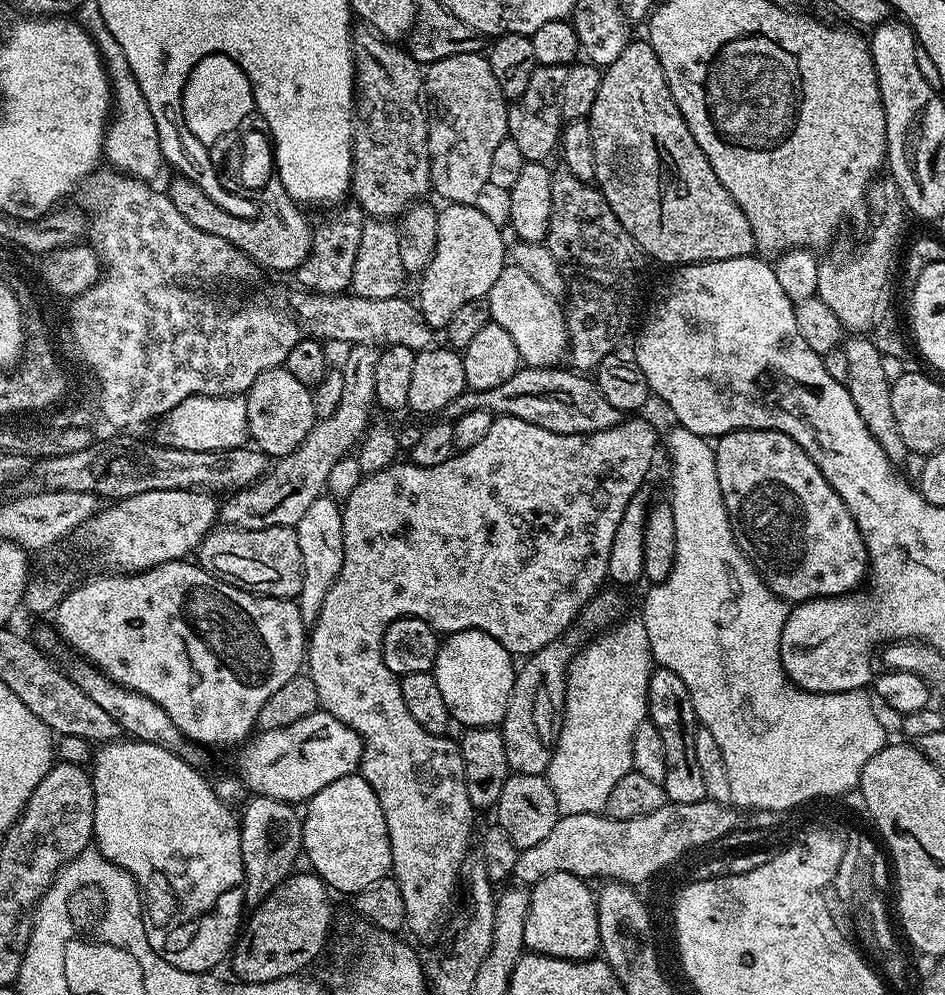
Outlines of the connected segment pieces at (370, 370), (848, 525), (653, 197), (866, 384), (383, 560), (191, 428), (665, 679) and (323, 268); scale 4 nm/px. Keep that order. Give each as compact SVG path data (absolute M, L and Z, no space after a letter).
M353 344L347 349L348 357L339 369L342 374L342 398L330 418L317 420L316 425L302 438L302 442L290 454L279 457L268 471L255 480L249 488L241 488L231 498L219 505L218 516L229 528L266 530L270 526L295 528L318 497L325 495L330 470L338 466L341 458L349 455L363 440L376 404L374 366L380 352L371 344Z
M738 428L727 432L715 441L714 471L718 474L718 490L722 490L722 502L728 511L736 544L767 580L768 589L775 596L797 605L804 600L846 596L865 583L869 575L868 551L862 534L850 510L846 510L846 502L822 478L822 470L814 466L814 458L794 438L772 428Z
M633 39L626 46L626 50L622 50L622 54L618 54L618 58L614 58L614 62L603 69L603 74L602 82L598 86L598 98L594 98L592 112L586 118L590 134L593 135L594 162L596 163L595 183L606 198L610 210L614 210L618 222L622 222L622 226L632 235L636 245L644 251L645 257L652 259L653 256L660 264L679 266L705 264L726 258L753 255L756 252L756 243L754 234L750 230L750 222L746 222L746 214L738 206L738 202L734 202L734 198L730 198L730 190L726 190L726 186L722 186L722 182L718 182L718 174L714 174L714 166L710 166L710 162L706 158L706 154L702 154L698 142L694 142L694 134L690 134L690 126L686 126L686 118L682 118L682 114L678 110L678 102L674 102L674 94L670 94L670 86L666 82L662 62L658 62L658 54L654 54L647 39Z
M864 334L849 335L842 347L848 365L844 385L848 387L850 398L854 398L854 406L858 406L858 414L862 414L862 422L866 422L866 430L870 430L872 437L882 446L883 452L893 464L909 459L908 447L902 440L900 427L894 418L894 406L890 406L892 386L886 378L886 370L882 370L884 357L874 346L872 339Z
M497 416L493 419L492 425L486 430L485 437L482 438L477 445L468 448L464 451L457 451L446 462L442 462L442 466L430 466L423 468L411 462L397 462L386 466L386 470L378 470L374 474L364 476L358 482L358 486L354 486L354 490L343 501L342 511L344 513L344 561L342 562L342 570L338 574L338 578L334 582L334 586L330 586L330 590L326 594L326 598L322 602L322 610L318 614L316 623L311 625L310 631L306 636L306 672L312 677L314 686L318 686L318 698L320 699L320 708L325 712L329 712L334 718L338 718L338 722L346 722L346 726L350 726L357 732L364 740L364 753L360 759L360 767L358 769L359 775L363 776L366 783L372 787L374 794L378 794L378 806L382 806L382 814L386 818L386 830L390 838L390 854L392 855L392 870L391 875L398 882L398 890L402 890L402 902L406 902L406 918L408 919L406 928L410 933L417 932L418 935L424 936L427 932L432 932L436 928L436 923L443 918L448 912L448 907L452 904L452 895L456 892L456 883L461 883L462 873L465 871L466 863L464 859L468 856L468 839L472 836L472 815L474 809L470 798L466 794L466 782L464 781L464 767L462 766L462 754L460 753L460 745L455 739L451 740L451 735L445 734L442 736L435 736L426 730L422 730L422 726L418 726L418 722L414 722L414 718L410 718L410 710L406 710L406 702L402 702L402 690L400 689L400 681L395 674L388 671L386 662L382 658L382 638L386 634L386 630L390 626L390 622L394 622L403 616L417 616L422 618L430 625L436 626L440 624L453 624L453 629L459 630L461 628L482 628L486 634L490 634L490 638L494 638L498 642L502 642L502 646L511 652L513 657L527 658L532 653L542 650L548 644L553 644L554 641L561 639L565 635L571 624L577 623L580 615L580 610L585 608L596 595L598 589L601 587L600 583L605 583L608 580L608 563L610 562L610 546L614 546L614 534L618 530L618 522L622 522L622 514L624 508L632 501L641 491L640 488L644 484L644 479L648 476L648 471L652 468L652 459L656 456L656 428L648 420L636 420L640 418L625 419L618 426L614 426L610 430L602 430L594 434L586 434L579 436L578 434L554 434L550 430L542 430L542 426L534 426L530 422L522 422L522 418L510 418L509 416Z
M191 396L168 412L164 432L168 435L167 443L173 448L182 450L206 450L221 452L227 448L243 448L249 443L248 419L246 418L246 402L244 396Z
M657 667L653 671L648 687L647 719L651 720L654 726L658 726L658 734L662 734L662 750L666 750L664 794L673 804L698 802L705 799L702 774L698 771L698 762L694 762L694 754L690 747L688 716L690 720L690 701L682 678L678 678L678 674L670 670Z
M348 203L343 205L345 208L337 216L332 216L313 227L310 254L304 265L294 273L294 279L300 283L297 285L301 289L316 292L320 296L338 296L351 289L354 258L358 258L358 242L362 242L362 226L366 213L360 209L359 204Z

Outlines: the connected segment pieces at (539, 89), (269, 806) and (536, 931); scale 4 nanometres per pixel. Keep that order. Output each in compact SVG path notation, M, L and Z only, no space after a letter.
M539 65L534 74L530 74L530 83L526 86L522 98L508 105L508 139L522 149L525 161L544 162L548 155L559 149L561 129L565 123L562 114L562 82L566 79L565 66Z
M253 795L251 799L244 808L244 816L242 812L239 817L243 887L249 901L259 902L266 899L268 893L273 892L287 876L291 876L297 867L296 859L301 859L302 856L304 826L301 813L285 800L258 795Z
M555 872L531 885L524 935L524 946L529 953L563 960L590 960L601 951L596 897L593 889L584 884L587 883L574 874Z

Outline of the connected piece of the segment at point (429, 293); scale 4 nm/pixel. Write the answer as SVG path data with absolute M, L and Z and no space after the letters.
M445 203L438 212L438 242L434 246L434 258L424 267L420 280L420 300L418 307L422 318L434 330L447 329L450 318L466 302L484 300L489 290L498 282L498 274L506 267L506 247L504 246L500 226L490 222L475 204Z

